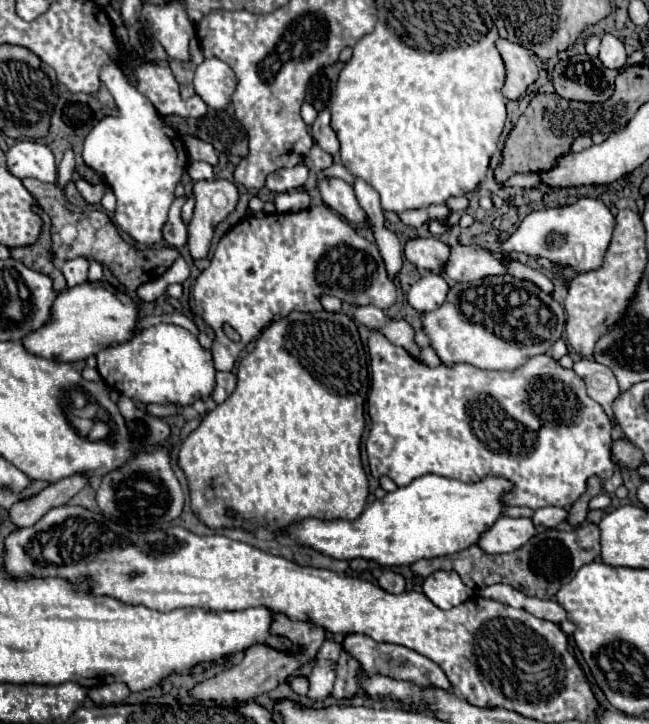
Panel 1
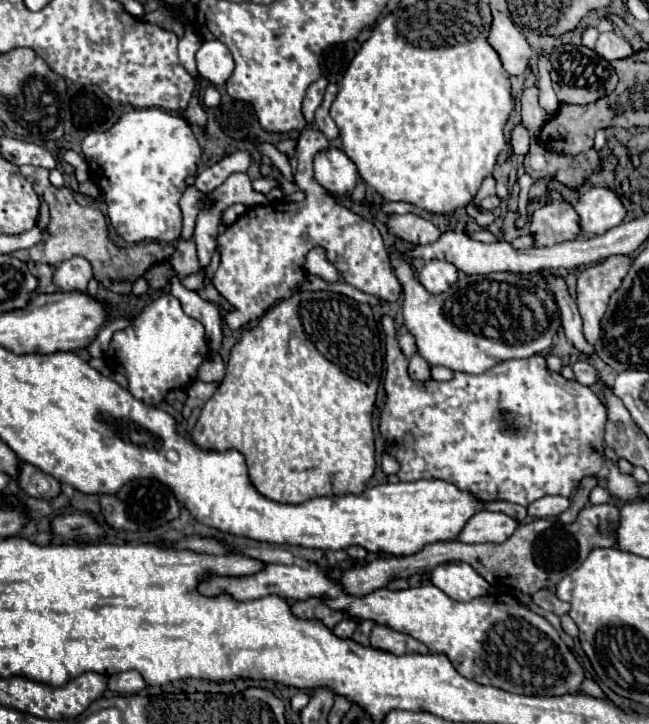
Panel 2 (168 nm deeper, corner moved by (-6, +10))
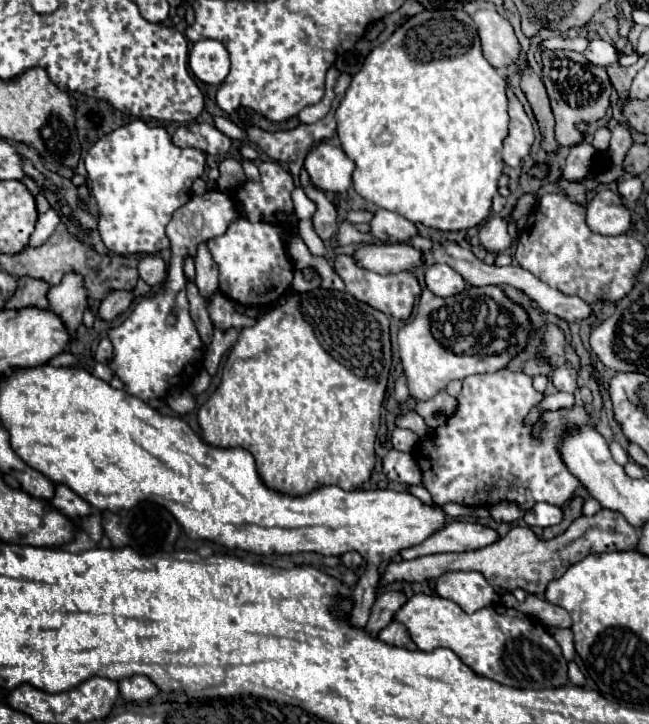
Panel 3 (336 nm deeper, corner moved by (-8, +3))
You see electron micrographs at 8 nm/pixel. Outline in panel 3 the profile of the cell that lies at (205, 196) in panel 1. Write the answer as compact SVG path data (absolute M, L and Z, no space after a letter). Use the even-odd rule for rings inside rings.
M206 243L198 245L194 261L196 261L196 279L194 281L196 281L202 297L208 299L210 295L218 293L218 265L214 263Z

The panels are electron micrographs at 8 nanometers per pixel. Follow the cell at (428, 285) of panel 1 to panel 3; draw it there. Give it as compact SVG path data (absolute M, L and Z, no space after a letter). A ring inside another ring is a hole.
M436 263L426 269L426 287L438 297L450 297L462 293L466 281L446 263Z

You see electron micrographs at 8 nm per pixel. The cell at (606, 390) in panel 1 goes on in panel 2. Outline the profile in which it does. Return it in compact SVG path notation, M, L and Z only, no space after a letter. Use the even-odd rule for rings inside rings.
M580 360L580 362L572 364L572 370L574 370L576 380L580 384L584 384L584 386L592 386L598 380L598 370L592 364L588 364L586 360Z

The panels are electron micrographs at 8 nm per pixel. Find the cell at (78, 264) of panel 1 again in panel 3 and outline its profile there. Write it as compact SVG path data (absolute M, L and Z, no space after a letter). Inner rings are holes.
M66 273L62 281L48 291L50 309L62 317L66 327L74 333L82 323L84 309L88 305L88 293L84 287L84 277L80 273Z

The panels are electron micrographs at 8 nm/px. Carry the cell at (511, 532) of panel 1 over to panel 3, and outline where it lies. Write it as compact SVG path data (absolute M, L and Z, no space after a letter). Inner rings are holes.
M452 521L432 537L428 537L422 545L404 549L402 559L414 559L430 553L460 553L474 551L498 541L498 531L474 521Z

